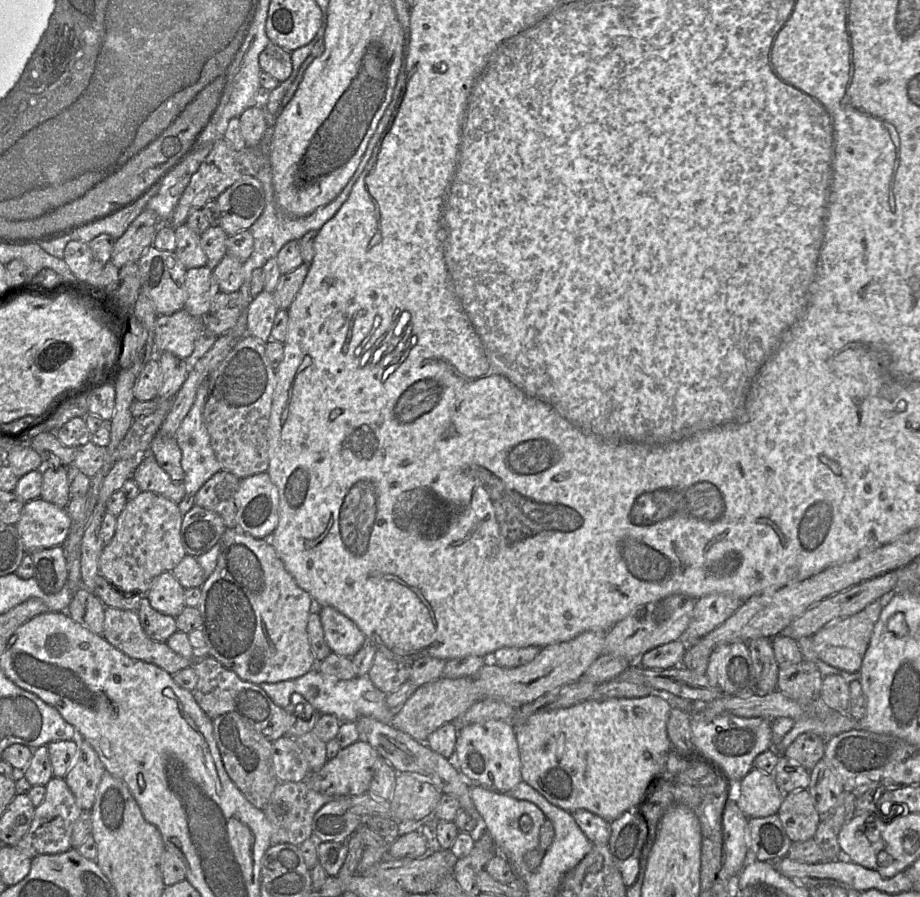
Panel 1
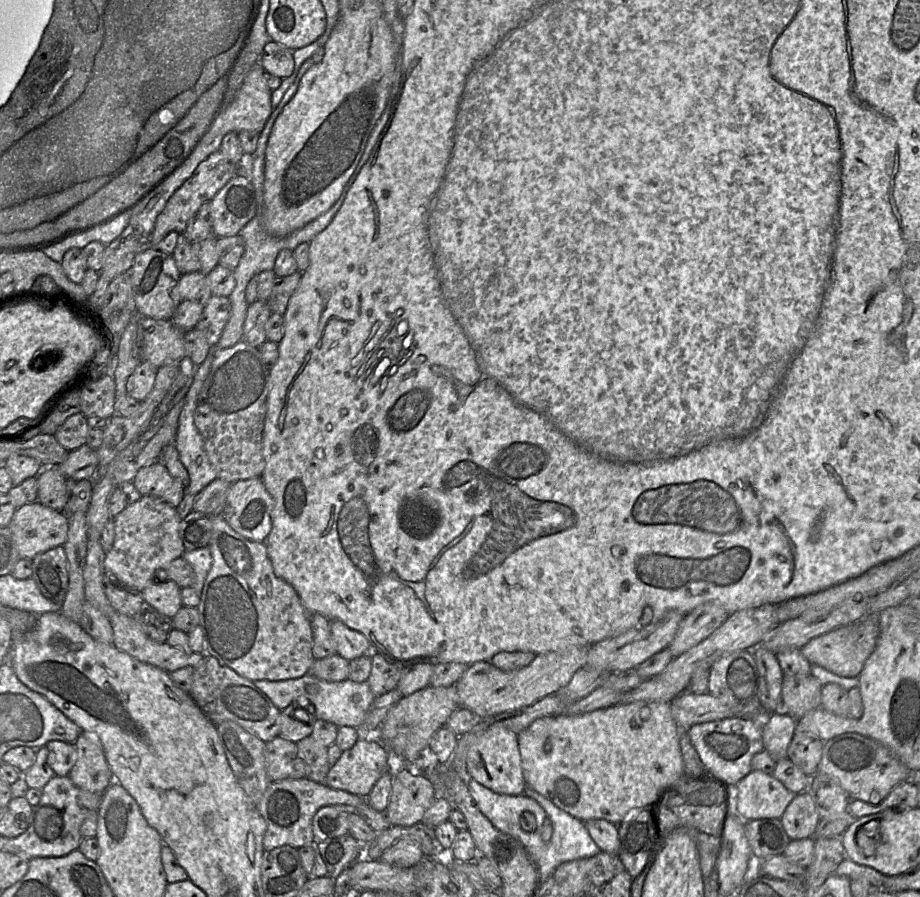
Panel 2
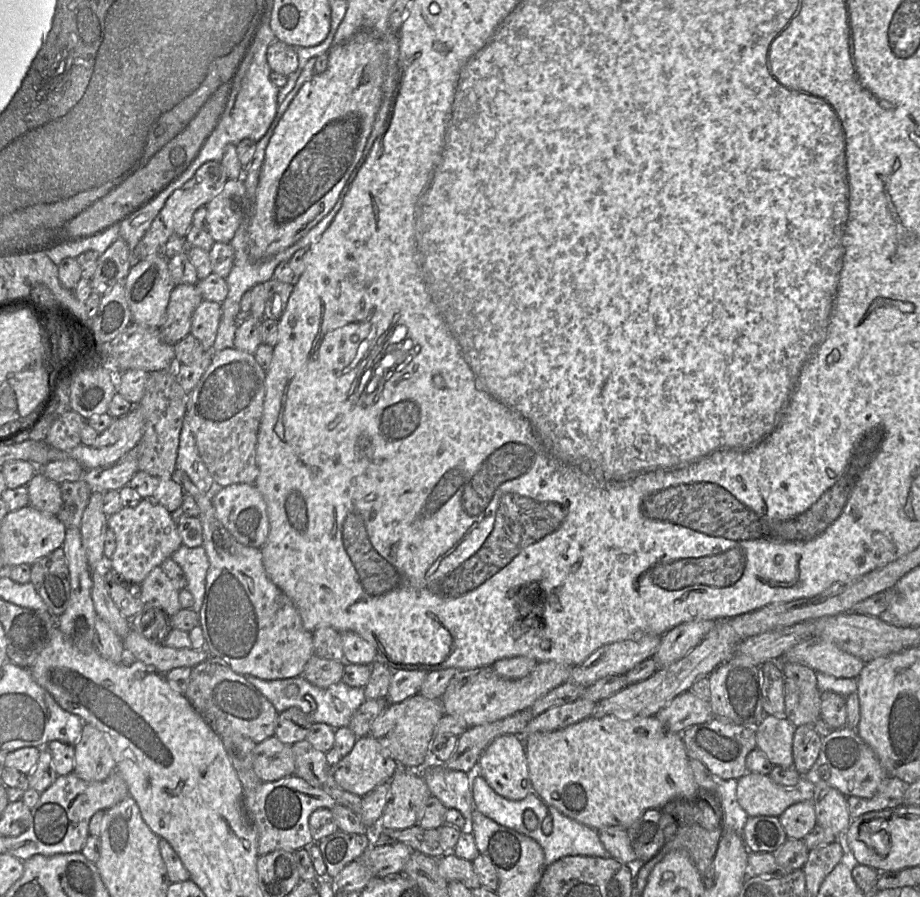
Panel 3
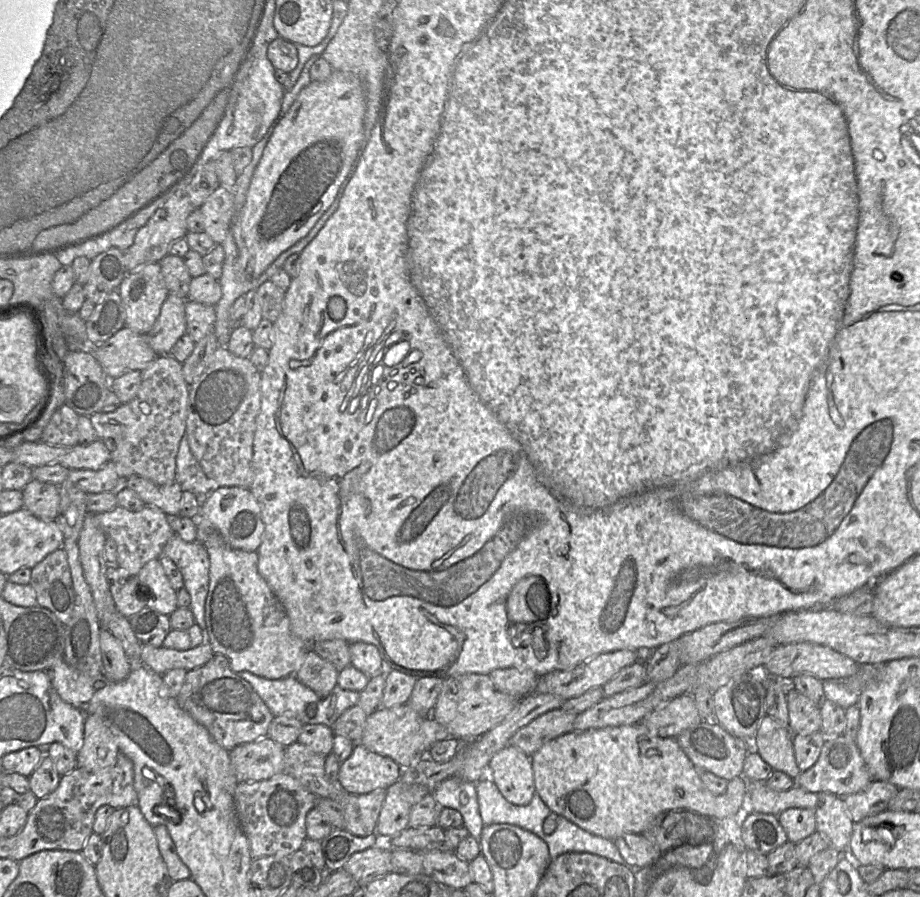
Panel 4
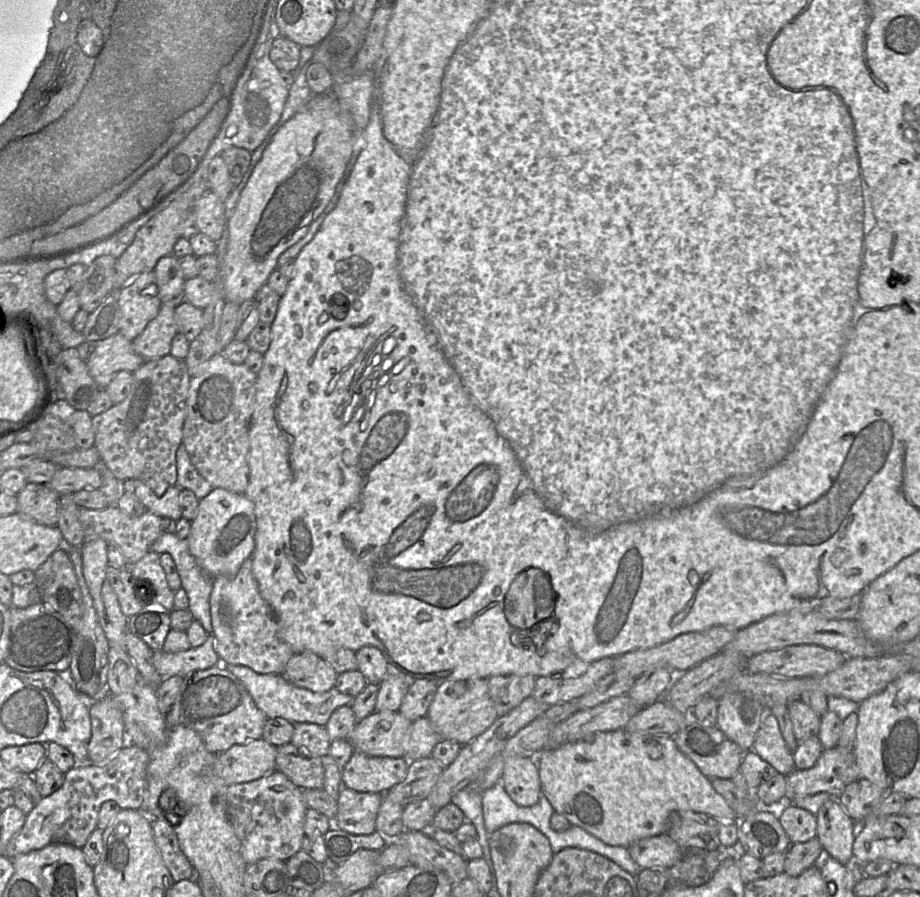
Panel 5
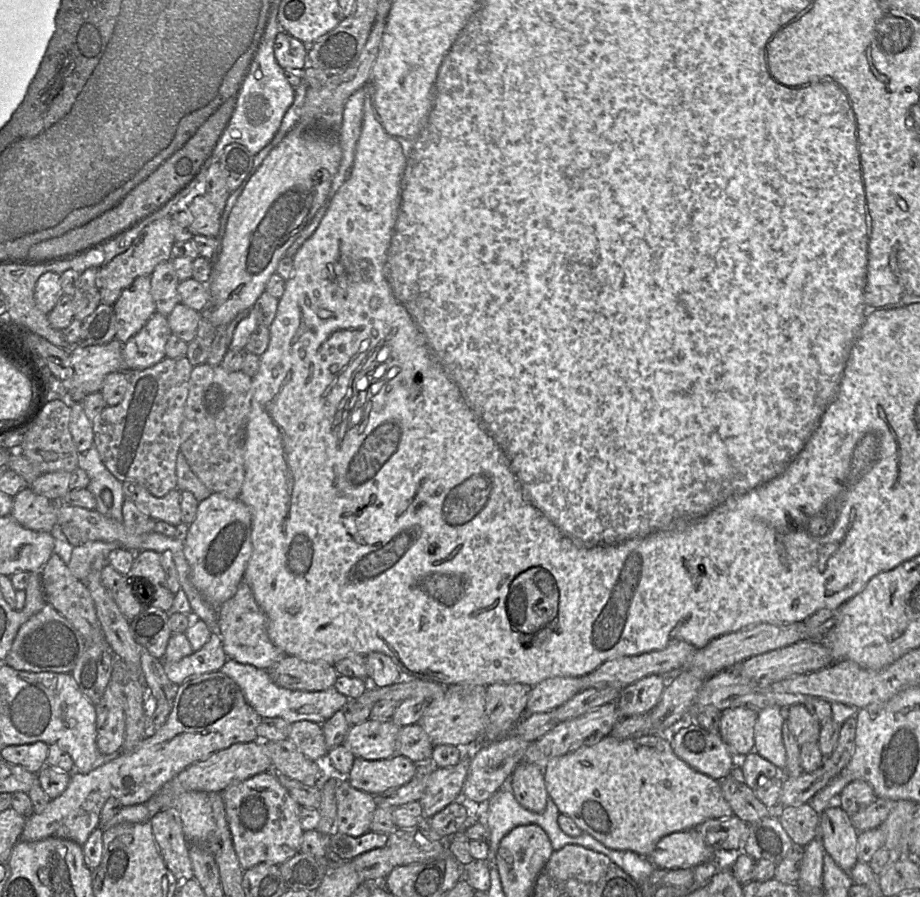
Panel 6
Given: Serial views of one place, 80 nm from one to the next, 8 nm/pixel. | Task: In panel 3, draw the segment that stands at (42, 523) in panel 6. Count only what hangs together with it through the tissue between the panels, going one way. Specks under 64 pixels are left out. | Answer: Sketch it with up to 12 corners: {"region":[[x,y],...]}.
{"region":[[38,470],[26,486],[29,505],[57,515],[59,483]]}

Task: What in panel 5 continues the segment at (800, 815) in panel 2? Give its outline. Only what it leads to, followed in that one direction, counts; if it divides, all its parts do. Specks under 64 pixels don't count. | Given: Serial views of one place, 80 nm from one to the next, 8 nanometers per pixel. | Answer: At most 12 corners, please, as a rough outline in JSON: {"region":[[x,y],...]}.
{"region":[[782,803],[778,818],[791,844],[817,837],[817,817]]}

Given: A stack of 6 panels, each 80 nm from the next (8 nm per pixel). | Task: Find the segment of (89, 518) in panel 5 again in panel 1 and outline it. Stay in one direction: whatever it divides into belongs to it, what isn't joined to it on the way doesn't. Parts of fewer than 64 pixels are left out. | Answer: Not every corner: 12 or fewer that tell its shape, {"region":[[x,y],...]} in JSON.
{"region":[[141,491],[98,574],[146,595],[186,555],[177,504]]}

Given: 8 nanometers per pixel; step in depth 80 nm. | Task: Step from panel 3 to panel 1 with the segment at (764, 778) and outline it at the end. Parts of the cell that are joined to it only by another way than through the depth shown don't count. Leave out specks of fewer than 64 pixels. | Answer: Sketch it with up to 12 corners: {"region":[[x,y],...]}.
{"region":[[752,768],[735,785],[748,818],[777,814],[774,776]]}

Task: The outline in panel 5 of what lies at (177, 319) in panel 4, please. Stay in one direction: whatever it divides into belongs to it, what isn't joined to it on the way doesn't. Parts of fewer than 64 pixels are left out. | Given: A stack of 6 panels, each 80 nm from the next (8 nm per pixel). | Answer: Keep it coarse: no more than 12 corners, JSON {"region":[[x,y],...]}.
{"region":[[162,304],[134,340],[144,361],[170,353],[179,333],[175,308]]}

